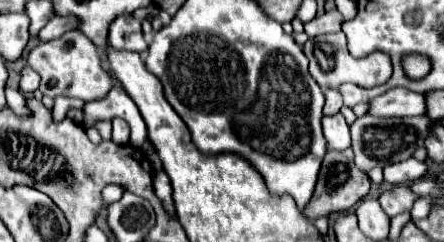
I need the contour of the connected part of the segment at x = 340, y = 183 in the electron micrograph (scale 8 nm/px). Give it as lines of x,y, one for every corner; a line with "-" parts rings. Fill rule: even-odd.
342,150
342,152
328,152
324,156
322,168
320,168
320,176
318,176
318,184
314,190
312,200
308,202
308,206
304,208
304,216
308,220
316,220
320,216
328,216
332,212
344,212
350,210
358,200
362,200
370,190
370,180
364,172
360,172
354,162
352,162
352,150

